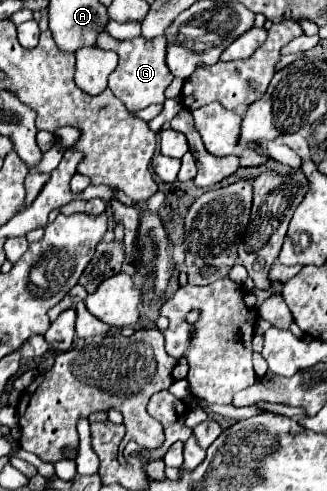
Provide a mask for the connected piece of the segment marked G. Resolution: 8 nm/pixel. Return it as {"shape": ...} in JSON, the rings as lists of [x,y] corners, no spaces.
{"shape":[[[99,31],[95,45],[101,49],[113,49],[119,55],[119,65],[109,75],[109,89],[129,111],[141,111],[147,105],[165,103],[163,93],[173,81],[173,75],[165,63],[165,37],[135,37],[131,41],[119,41],[113,39],[107,31]]]}

